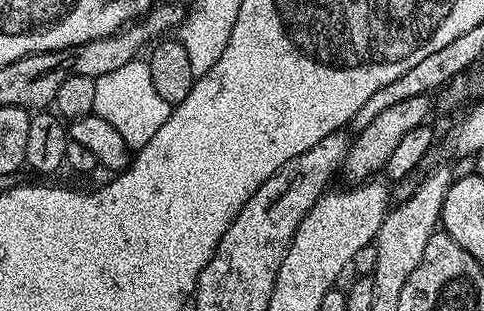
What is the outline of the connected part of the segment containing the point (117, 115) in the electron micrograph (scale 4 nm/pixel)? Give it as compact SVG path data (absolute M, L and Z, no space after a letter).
M144 59L129 61L119 70L95 78L96 92L93 103L95 116L108 120L131 150L137 151L152 139L167 122L172 106L162 99L153 86L149 62Z

